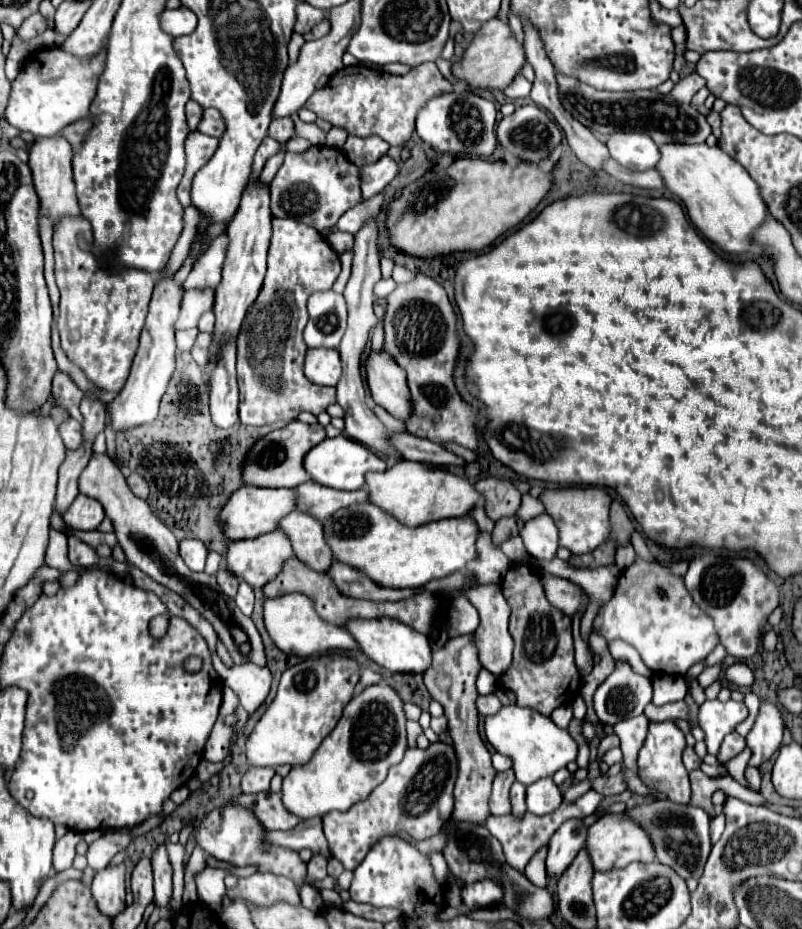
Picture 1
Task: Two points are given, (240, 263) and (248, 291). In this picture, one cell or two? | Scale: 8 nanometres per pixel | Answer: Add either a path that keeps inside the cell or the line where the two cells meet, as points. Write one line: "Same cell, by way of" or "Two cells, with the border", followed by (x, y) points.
Same cell, by way of (240, 285)

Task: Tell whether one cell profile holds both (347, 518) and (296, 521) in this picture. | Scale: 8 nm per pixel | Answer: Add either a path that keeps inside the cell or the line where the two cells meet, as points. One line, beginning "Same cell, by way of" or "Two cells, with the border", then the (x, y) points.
Two cells, with the border (323, 522), (323, 528), (325, 529), (325, 540), (326, 543), (329, 544), (329, 548), (333, 551), (334, 561)

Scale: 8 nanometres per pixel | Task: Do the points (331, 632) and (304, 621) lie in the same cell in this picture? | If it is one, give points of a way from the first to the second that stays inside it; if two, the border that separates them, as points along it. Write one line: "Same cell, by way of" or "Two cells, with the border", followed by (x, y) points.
Same cell, by way of (316, 630)

